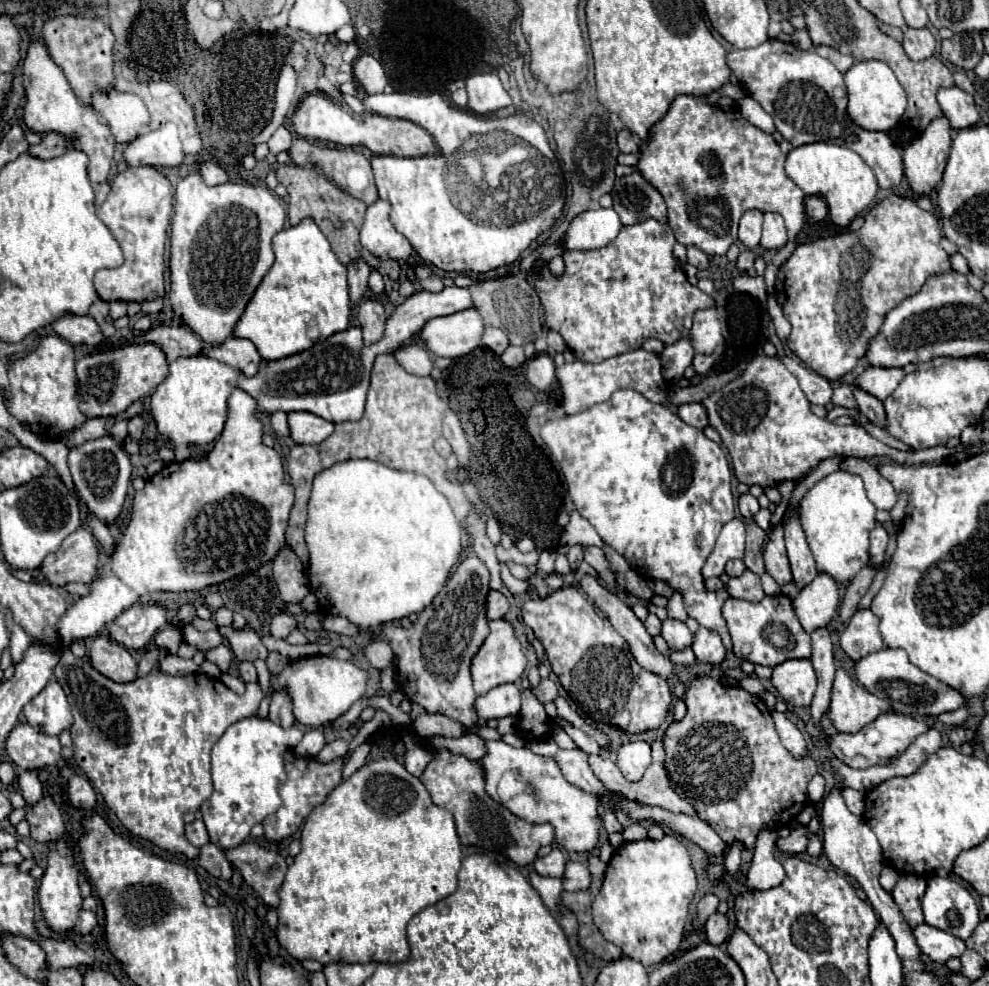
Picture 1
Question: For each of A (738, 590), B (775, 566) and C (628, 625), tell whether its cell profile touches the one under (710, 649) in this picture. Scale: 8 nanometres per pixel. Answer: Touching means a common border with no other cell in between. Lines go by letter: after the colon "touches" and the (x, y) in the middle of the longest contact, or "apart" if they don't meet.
A: apart
B: apart
C: apart

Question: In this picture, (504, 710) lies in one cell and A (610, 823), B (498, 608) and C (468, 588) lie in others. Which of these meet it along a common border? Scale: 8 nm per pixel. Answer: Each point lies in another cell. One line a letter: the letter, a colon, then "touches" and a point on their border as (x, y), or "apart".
A: apart
B: apart
C: touches (474, 708)

